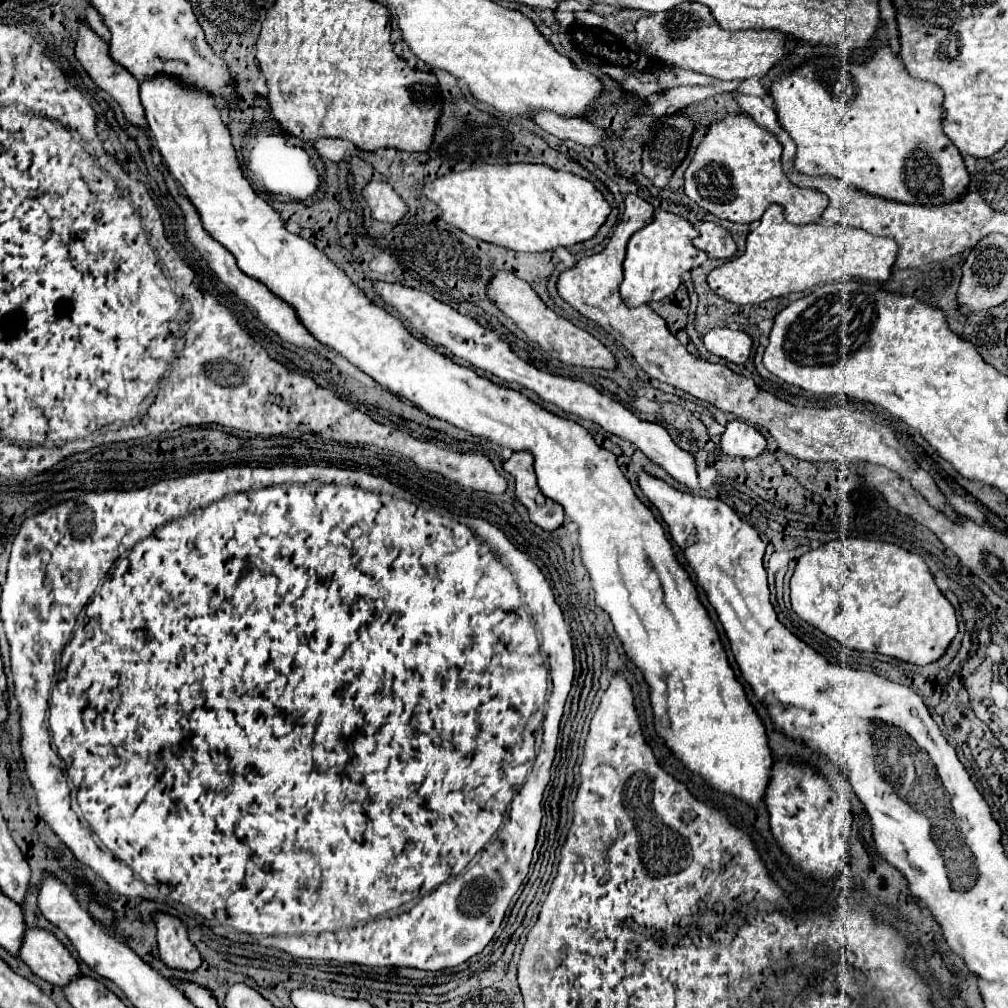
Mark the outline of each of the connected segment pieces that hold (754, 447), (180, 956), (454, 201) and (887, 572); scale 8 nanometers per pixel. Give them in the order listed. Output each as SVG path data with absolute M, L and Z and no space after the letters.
M729 421L721 435L721 449L735 457L757 457L765 451L765 437L745 421Z
M155 911L153 921L157 925L159 955L169 967L193 971L201 965L201 955L197 947L189 941L187 925L169 913Z
M485 163L485 165L471 167L467 171L447 173L431 183L425 183L423 195L429 201L437 203L437 207L443 213L443 219L449 225L465 231L471 237L485 239L487 243L491 241L495 245L503 245L507 249L515 249L523 253L547 251L547 249L567 247L567 245L587 241L605 223L611 211L609 203L591 181L537 163Z
M845 537L823 543L799 557L789 587L793 611L809 625L843 643L847 649L873 653L875 645L883 655L915 665L927 665L937 661L957 635L955 609L935 585L927 563L919 555L893 543L879 543L861 537Z

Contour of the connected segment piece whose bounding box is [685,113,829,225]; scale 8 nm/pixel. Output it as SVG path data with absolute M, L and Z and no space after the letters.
M729 113L709 125L695 157L685 169L685 193L717 219L751 223L761 219L771 203L779 203L791 223L813 223L829 199L821 191L797 187L781 169L781 143L747 113Z

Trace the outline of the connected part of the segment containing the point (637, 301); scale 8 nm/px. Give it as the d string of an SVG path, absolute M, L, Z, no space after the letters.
M657 209L653 223L643 227L643 231L637 231L627 245L627 257L623 263L625 279L621 283L621 297L629 307L639 307L651 301L663 301L669 297L679 285L681 275L685 271L691 271L697 265L703 265L709 257L705 251L699 251L693 247L697 231L681 219L679 215L667 213Z

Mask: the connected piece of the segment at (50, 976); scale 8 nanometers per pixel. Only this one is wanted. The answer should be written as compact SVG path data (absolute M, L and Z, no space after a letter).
M39 927L25 929L19 959L25 961L35 975L57 987L63 987L71 977L81 975L77 961L63 943L53 933Z

